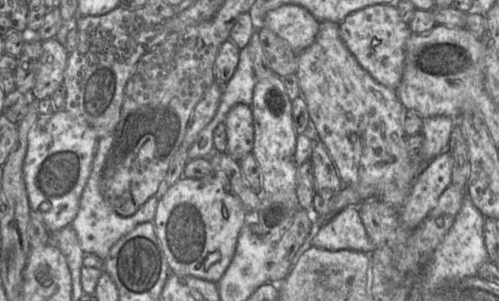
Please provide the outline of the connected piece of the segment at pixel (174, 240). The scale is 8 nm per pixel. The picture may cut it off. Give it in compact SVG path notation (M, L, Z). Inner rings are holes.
M218 176L200 179L182 177L159 198L153 221L171 273L218 283L234 257L238 236L249 221L249 213L242 202L225 188L225 183Z

